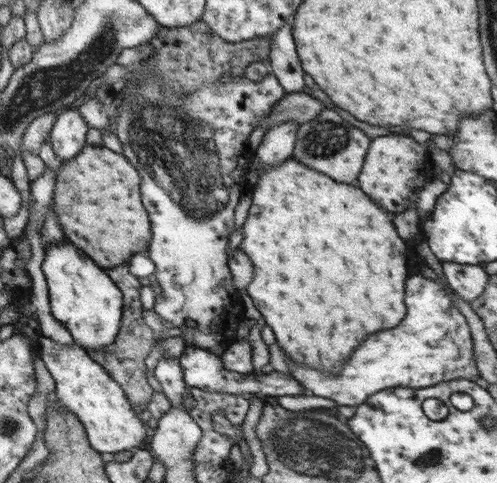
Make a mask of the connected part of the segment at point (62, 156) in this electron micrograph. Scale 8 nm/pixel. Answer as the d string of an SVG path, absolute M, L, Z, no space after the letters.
M78 107L59 113L50 131L52 148L60 161L74 158L88 141L89 126Z

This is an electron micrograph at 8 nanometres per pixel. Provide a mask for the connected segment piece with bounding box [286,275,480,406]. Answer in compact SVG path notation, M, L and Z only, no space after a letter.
M413 275L406 279L406 306L408 314L404 322L396 328L390 330L380 330L372 336L368 336L356 352L342 364L340 374L330 374L330 372L318 372L308 366L300 366L292 360L286 360L290 366L292 376L304 384L304 388L312 390L316 396L330 398L338 402L340 406L358 406L362 404L368 396L394 388L394 386L408 386L408 388L428 388L435 384L448 382L451 380L466 379L476 381L480 376L479 370L475 365L473 338L471 330L465 316L453 304L447 292L440 283L430 280L422 275Z

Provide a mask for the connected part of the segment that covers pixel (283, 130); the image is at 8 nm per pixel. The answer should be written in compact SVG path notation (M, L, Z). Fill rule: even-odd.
M288 121L268 129L254 152L267 165L279 165L293 156L299 124Z

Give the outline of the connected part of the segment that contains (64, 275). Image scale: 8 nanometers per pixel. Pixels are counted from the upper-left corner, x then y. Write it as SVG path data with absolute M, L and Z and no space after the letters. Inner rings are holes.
M58 241L45 248L41 269L47 280L51 313L72 333L76 344L86 351L112 344L120 328L120 318L123 318L122 290L108 278L100 264L93 261L87 253L72 246L71 242Z

